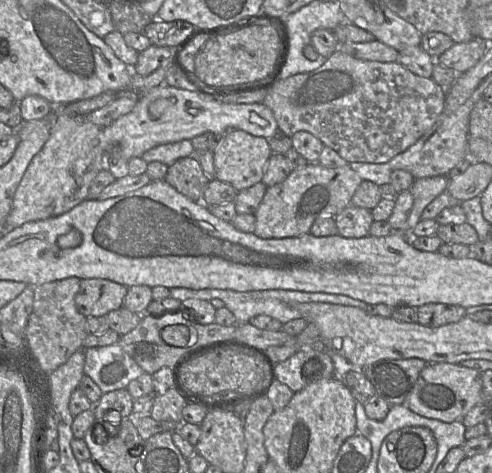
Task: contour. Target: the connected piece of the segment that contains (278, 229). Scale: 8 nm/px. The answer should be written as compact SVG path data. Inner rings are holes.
M307 163L293 169L281 183L268 187L254 213L254 234L259 238L297 237L310 232L317 218L334 217L351 204L351 199L363 180L349 165L327 168L319 163Z

